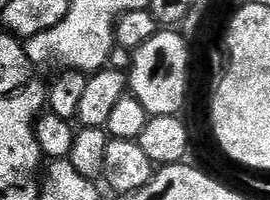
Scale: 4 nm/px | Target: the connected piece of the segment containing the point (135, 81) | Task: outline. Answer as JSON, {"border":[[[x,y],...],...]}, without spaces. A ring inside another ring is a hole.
{"border":[[[160,30],[149,42],[134,49],[129,73],[129,92],[145,106],[148,117],[179,116],[187,104],[187,79],[193,70],[187,40],[179,30]]]}

